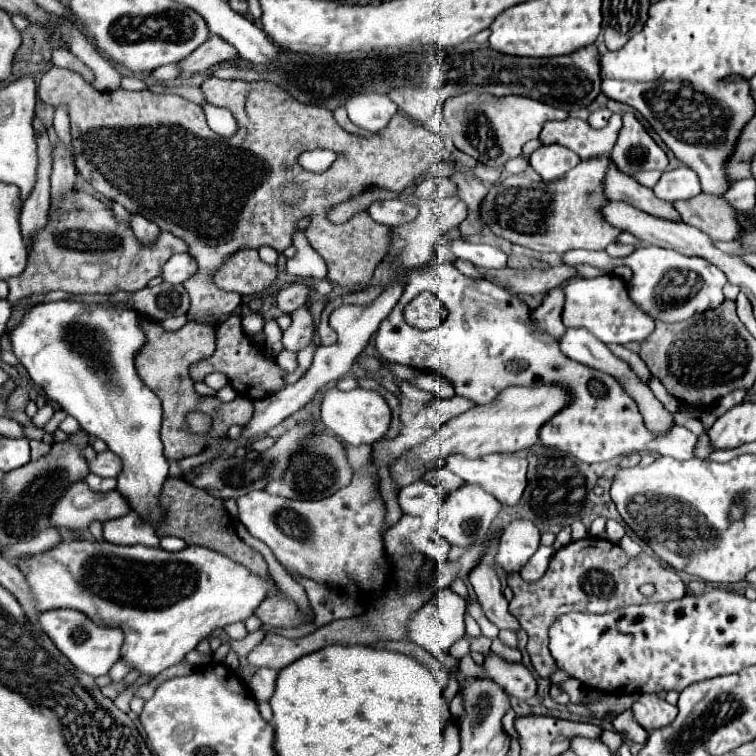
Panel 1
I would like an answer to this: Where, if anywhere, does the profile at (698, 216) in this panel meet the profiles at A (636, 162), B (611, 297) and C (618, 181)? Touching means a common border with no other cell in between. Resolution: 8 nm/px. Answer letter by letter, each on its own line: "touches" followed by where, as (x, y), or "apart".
A: apart
B: apart
C: touches (676, 210)

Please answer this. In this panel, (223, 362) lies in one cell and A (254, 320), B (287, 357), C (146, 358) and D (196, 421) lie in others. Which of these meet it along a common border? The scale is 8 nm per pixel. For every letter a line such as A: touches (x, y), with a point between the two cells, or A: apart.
A: touches (242, 327)
B: touches (281, 366)
C: touches (197, 362)
D: apart

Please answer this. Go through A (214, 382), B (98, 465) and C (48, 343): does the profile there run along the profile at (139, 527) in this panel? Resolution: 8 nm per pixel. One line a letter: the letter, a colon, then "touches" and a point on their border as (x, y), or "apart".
A: apart
B: apart
C: touches (143, 518)

